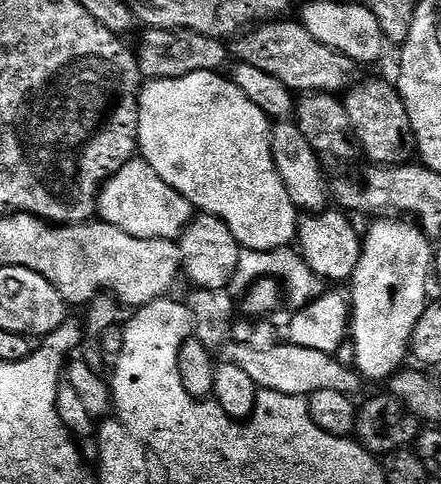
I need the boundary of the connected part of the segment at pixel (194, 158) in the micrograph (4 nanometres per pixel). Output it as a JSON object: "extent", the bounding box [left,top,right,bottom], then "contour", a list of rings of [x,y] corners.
{"extent":[139,71,298,251],"contour":[[[203,71],[202,73],[190,73],[186,77],[165,77],[145,82],[140,92],[139,154],[154,169],[154,173],[158,173],[158,177],[162,177],[166,185],[182,193],[182,197],[186,197],[186,201],[190,201],[197,212],[221,219],[230,229],[230,233],[234,233],[234,237],[240,242],[243,250],[276,251],[279,247],[288,247],[291,239],[293,242],[298,235],[298,212],[290,201],[290,193],[286,193],[286,185],[282,185],[282,177],[278,177],[278,169],[274,165],[272,156],[273,120],[269,119],[265,111],[258,109],[258,105],[254,105],[250,97],[246,97],[246,93],[235,81],[231,78],[223,79],[224,77],[223,74],[215,71]]]}

